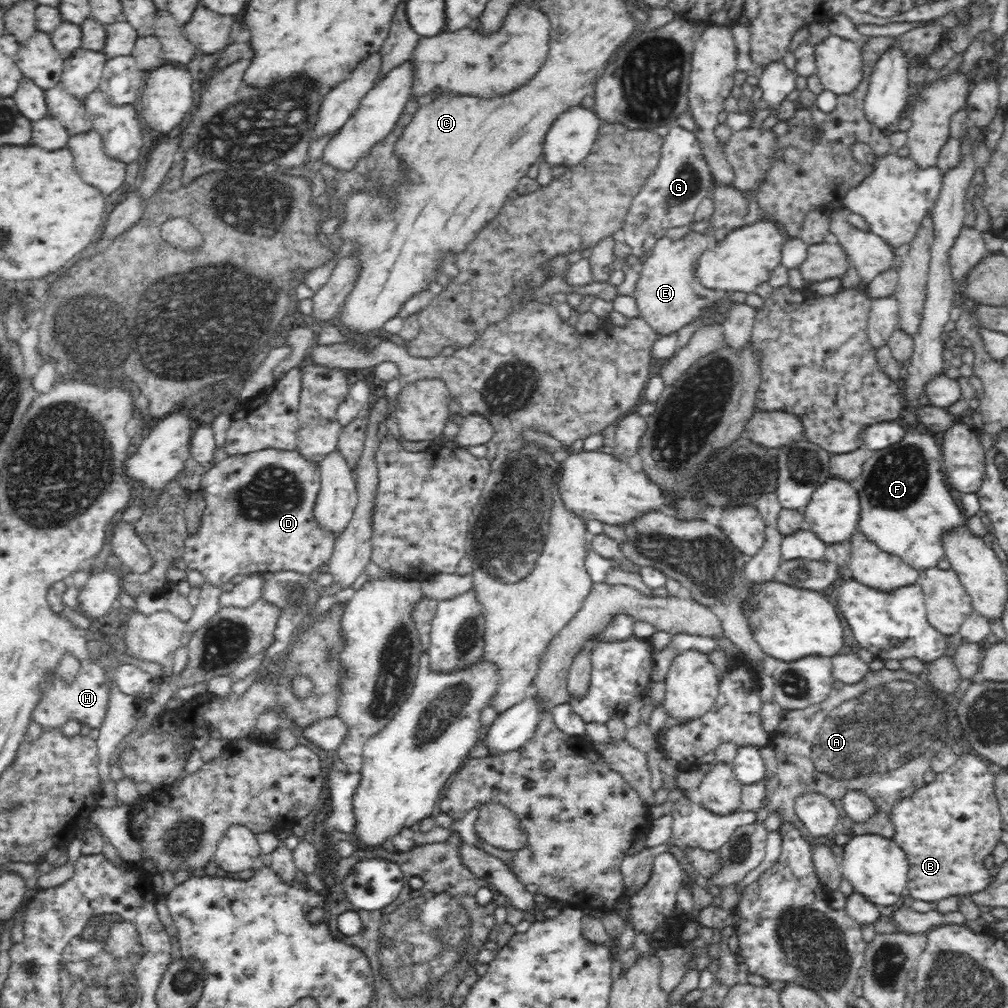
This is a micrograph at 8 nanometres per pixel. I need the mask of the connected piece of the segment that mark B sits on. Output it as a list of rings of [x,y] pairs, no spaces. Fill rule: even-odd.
[[[959,754],[948,770],[936,773],[932,782],[919,786],[889,808],[887,818],[895,828],[893,839],[907,856],[905,894],[909,894],[912,900],[934,902],[950,895],[979,891],[990,882],[984,859],[992,854],[1004,828],[1000,803],[995,794],[996,780],[996,775],[990,773],[987,763],[980,756]]]

